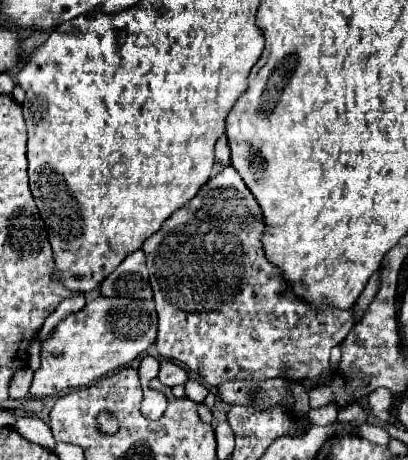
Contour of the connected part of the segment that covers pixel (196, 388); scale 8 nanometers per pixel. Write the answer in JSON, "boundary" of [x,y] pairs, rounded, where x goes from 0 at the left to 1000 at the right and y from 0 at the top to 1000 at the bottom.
{"boundary":[[[461,826],[456,830],[456,861],[475,874],[495,874],[505,861],[510,861],[510,843],[495,839],[490,830],[475,830],[475,826]]]}

